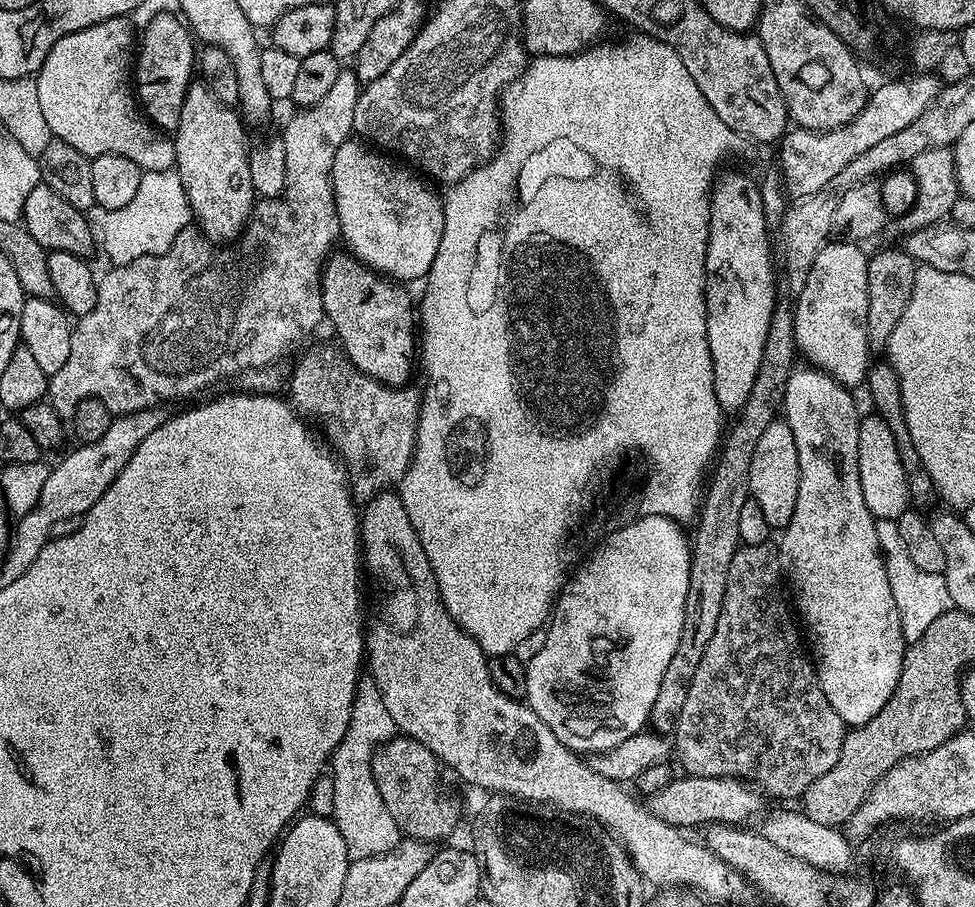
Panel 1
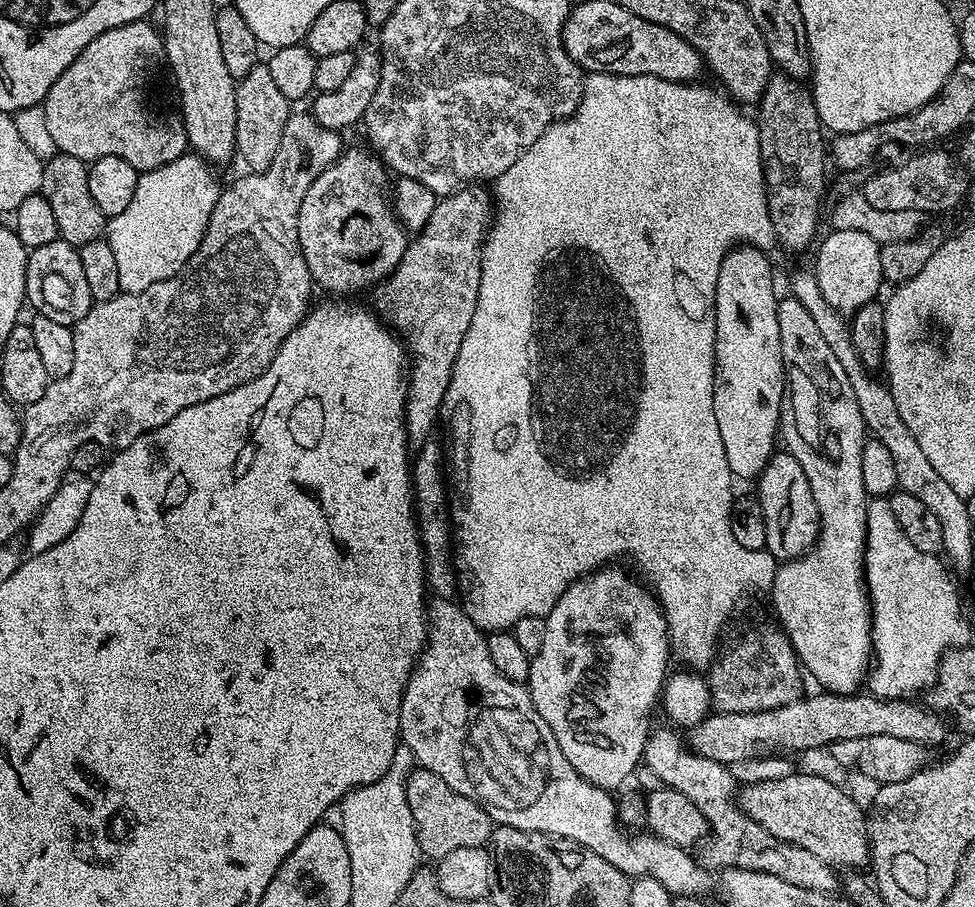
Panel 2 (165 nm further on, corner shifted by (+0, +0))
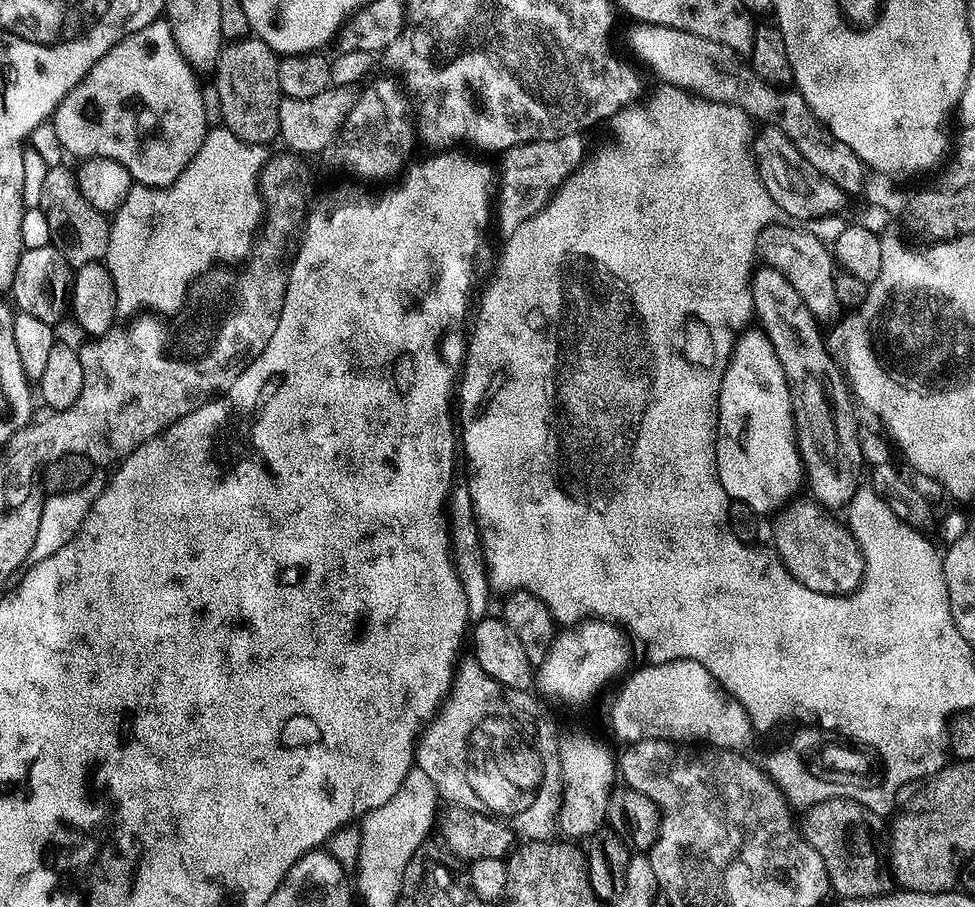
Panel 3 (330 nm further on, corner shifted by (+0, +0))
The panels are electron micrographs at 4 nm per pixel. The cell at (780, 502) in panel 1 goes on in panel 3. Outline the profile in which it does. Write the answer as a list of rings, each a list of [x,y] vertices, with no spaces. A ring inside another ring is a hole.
[[[795,499],[782,508],[775,517],[772,544],[788,574],[806,590],[827,596],[851,596],[864,581],[863,554],[848,528],[835,520],[831,511],[825,510],[815,499]]]

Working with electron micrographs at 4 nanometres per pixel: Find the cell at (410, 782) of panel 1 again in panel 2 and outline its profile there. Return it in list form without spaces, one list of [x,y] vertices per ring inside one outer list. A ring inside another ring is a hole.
[[[425,768],[413,769],[407,780],[407,801],[414,817],[420,853],[427,859],[439,860],[451,851],[462,850],[466,846],[483,848],[492,839],[494,822],[487,812],[470,798],[451,790],[438,774],[426,771]]]

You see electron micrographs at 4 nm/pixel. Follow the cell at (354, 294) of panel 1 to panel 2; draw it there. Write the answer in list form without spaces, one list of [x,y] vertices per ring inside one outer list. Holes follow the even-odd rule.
[[[345,147],[340,157],[314,178],[310,190],[306,190],[306,198],[302,198],[302,206],[298,206],[298,246],[302,250],[302,258],[306,258],[312,283],[319,291],[321,288],[324,292],[333,292],[336,298],[351,297],[348,296],[351,292],[372,288],[387,276],[389,279],[398,262],[402,262],[402,254],[407,250],[410,239],[389,197],[388,200],[384,197],[384,188],[380,184],[388,180],[385,165],[379,156],[364,148]]]

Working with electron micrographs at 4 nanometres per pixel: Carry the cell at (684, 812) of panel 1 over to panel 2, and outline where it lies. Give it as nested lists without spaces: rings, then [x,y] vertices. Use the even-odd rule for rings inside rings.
[[[792,772],[789,776],[780,776],[777,780],[756,780],[739,789],[738,807],[750,817],[762,830],[769,832],[787,844],[810,850],[814,858],[826,862],[834,870],[860,870],[869,863],[872,851],[868,845],[868,822],[865,809],[860,809],[838,785],[824,776],[815,776],[812,772]]]

